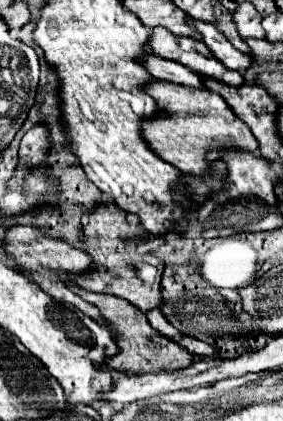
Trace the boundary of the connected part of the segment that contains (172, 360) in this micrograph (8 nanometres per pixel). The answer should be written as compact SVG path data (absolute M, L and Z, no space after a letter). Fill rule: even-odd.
M87 291L87 303L95 305L99 309L107 327L113 331L111 333L113 339L119 343L119 353L113 355L111 359L107 359L107 363L105 363L109 369L133 371L135 375L141 375L141 373L153 373L159 369L179 369L179 367L187 367L193 363L191 353L183 351L183 347L179 347L177 343L159 335L149 325L147 317L137 307L133 307L129 301L115 297L115 295L103 295L103 293L89 293Z

